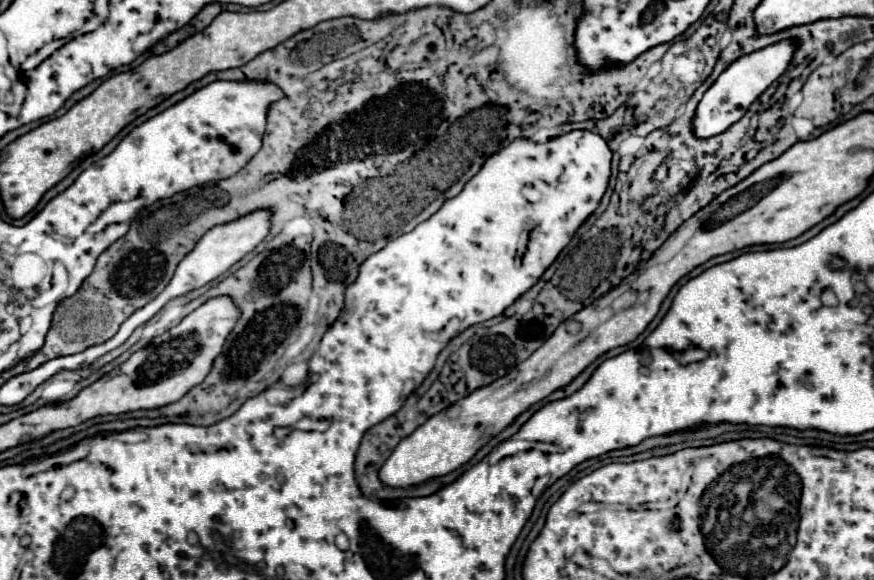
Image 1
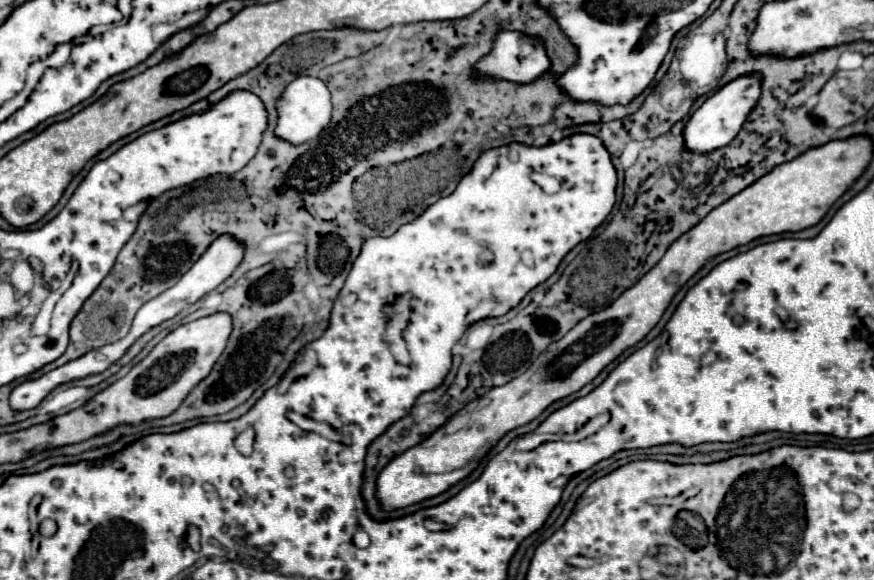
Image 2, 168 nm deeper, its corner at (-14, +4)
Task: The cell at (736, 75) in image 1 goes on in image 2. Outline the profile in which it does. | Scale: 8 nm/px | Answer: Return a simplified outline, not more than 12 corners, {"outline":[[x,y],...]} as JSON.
{"outline":[[760,74],[712,94],[684,124],[684,148],[730,144],[760,98]]}

